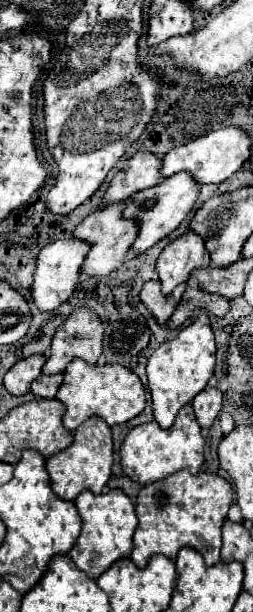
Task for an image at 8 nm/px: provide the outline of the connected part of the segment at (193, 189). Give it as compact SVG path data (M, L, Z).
M179 171L179 173L163 179L159 185L135 193L133 195L135 203L131 203L125 209L127 217L137 217L141 221L141 229L139 229L137 241L133 243L133 251L143 253L149 247L153 247L157 241L161 241L163 237L173 233L181 225L181 221L187 217L191 207L195 205L199 193L201 193L201 187L195 183L195 179L191 179L191 175L187 175L187 171Z

